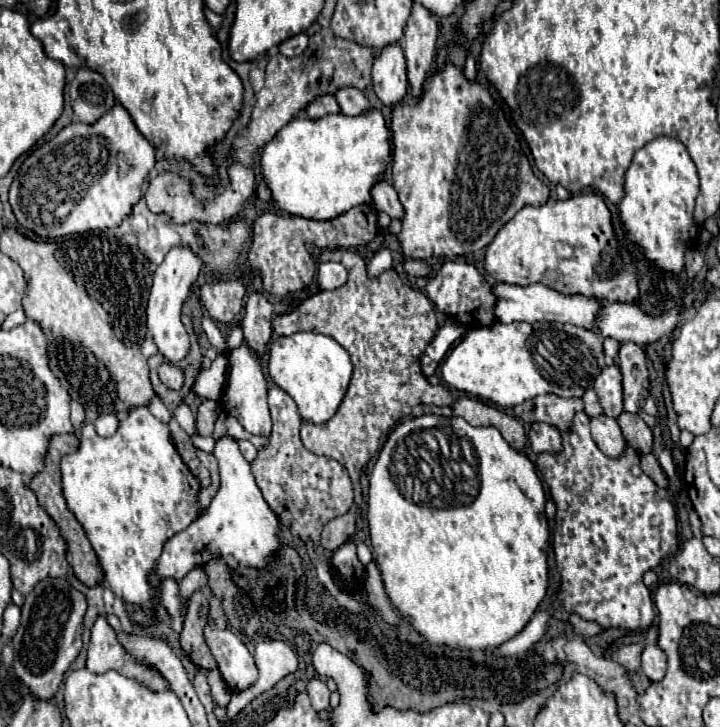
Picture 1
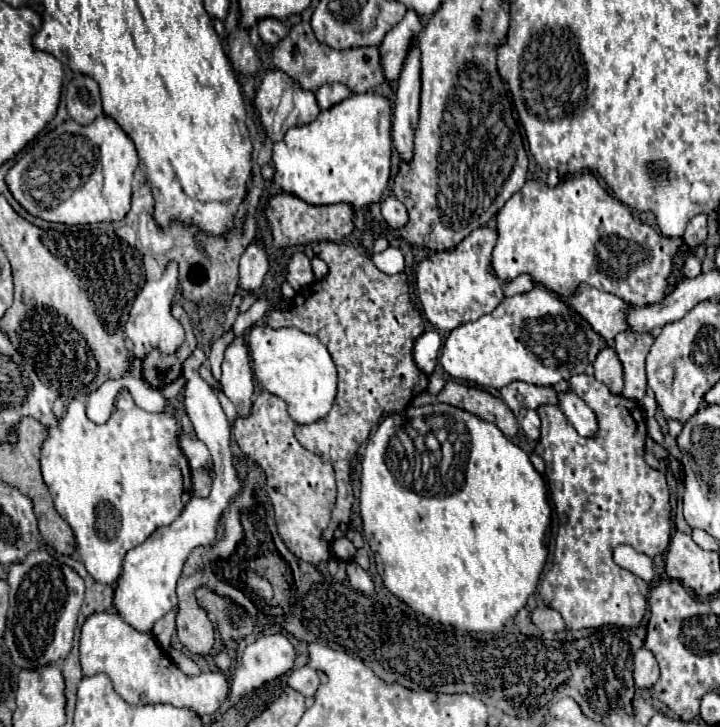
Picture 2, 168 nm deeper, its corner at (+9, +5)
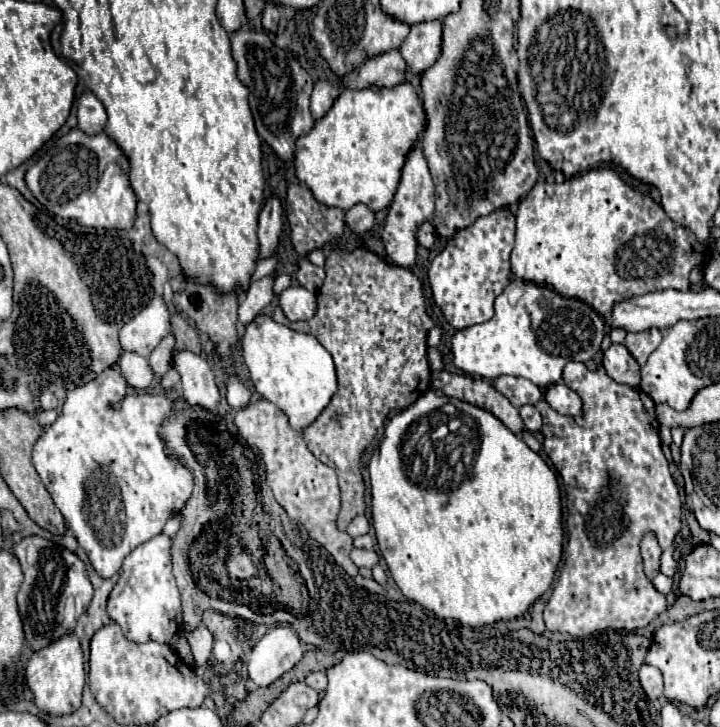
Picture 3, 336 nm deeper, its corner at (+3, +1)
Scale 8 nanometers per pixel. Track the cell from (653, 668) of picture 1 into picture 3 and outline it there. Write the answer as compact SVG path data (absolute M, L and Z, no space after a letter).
M642 664L640 668L640 684L650 700L662 696L662 672L650 664Z

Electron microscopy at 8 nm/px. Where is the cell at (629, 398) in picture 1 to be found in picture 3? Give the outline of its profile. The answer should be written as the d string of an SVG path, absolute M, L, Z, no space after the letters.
M646 330L646 332L630 332L626 336L624 346L630 350L630 354L634 356L634 360L644 366L646 358L658 348L658 344L662 342L662 332L660 330Z

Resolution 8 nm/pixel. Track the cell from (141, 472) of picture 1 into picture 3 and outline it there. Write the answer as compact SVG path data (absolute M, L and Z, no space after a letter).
M108 368L108 370L104 370L96 380L92 380L92 382L80 386L80 388L74 388L72 392L68 392L66 402L64 402L64 406L62 406L62 412L60 412L58 420L56 420L52 426L48 426L48 428L44 430L44 434L40 436L40 440L36 442L34 452L32 452L32 460L34 460L36 472L40 474L44 486L48 488L50 496L52 496L52 500L54 500L54 504L56 504L56 508L62 512L62 516L64 516L64 520L66 520L70 532L76 536L78 544L80 544L80 546L84 548L84 552L88 554L88 558L90 558L90 562L92 562L92 568L94 568L102 578L112 578L112 576L116 576L116 574L120 572L122 560L132 552L132 548L136 548L136 546L148 542L148 540L154 538L156 534L160 534L162 528L164 528L164 524L166 524L176 512L180 512L180 510L184 508L184 504L188 502L188 498L190 498L190 494L192 494L192 472L190 472L176 456L172 456L172 454L168 452L166 442L164 442L164 438L160 436L160 428L162 428L164 420L172 416L174 402L172 402L168 396L164 396L164 394L134 394L134 398L130 396L132 404L124 404L124 406L118 404L116 408L111 407L111 403L122 402L122 399L126 396L126 383L126 380L116 368Z

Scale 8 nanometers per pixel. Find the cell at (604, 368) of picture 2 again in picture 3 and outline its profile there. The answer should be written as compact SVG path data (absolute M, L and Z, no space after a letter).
M612 344L604 352L602 364L604 364L606 374L610 374L610 378L614 378L614 382L634 386L634 388L640 386L640 366L630 356L630 352L626 350L624 344Z

